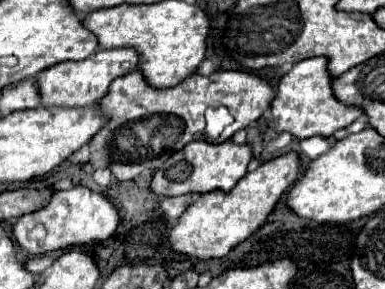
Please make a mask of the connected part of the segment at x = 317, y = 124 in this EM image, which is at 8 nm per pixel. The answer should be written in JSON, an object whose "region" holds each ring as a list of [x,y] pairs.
{"region":[[[307,58],[293,64],[279,82],[277,96],[271,102],[271,112],[271,128],[277,132],[291,132],[301,140],[311,136],[331,136],[335,130],[349,126],[361,116],[361,110],[353,110],[353,106],[345,106],[333,98],[333,76],[329,76],[329,62],[325,62],[325,58]]]}

